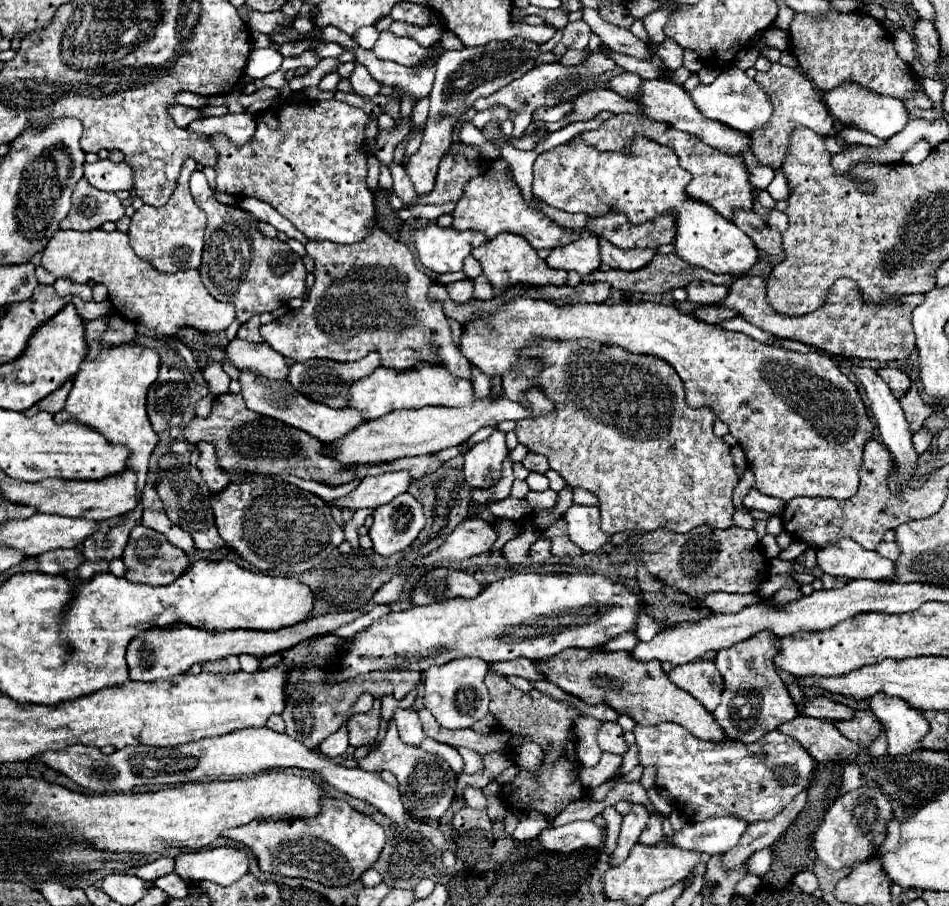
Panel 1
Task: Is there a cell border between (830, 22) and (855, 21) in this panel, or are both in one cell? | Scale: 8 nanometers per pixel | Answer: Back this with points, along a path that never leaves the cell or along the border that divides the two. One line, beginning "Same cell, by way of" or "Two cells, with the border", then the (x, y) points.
Same cell, by way of (843, 19)

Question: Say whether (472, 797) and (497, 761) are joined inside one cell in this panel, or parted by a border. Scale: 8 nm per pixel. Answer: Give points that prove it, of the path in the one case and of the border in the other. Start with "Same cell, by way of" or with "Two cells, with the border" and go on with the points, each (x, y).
Two cells, with the border (464, 799), (464, 790), (467, 787), (485, 790)

